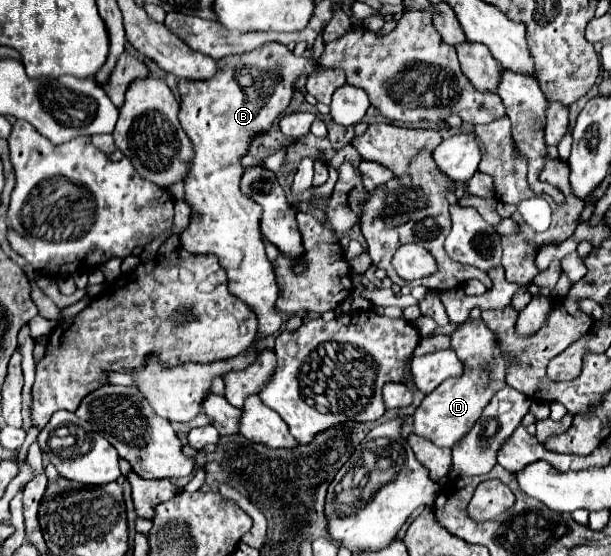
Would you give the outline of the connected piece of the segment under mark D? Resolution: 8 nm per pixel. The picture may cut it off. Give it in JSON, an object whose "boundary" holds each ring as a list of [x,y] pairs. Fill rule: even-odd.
{"boundary":[[[467,319],[457,325],[451,333],[451,349],[465,365],[463,375],[443,381],[433,393],[425,395],[415,413],[415,433],[429,439],[437,447],[453,447],[453,443],[457,443],[465,431],[473,427],[491,397],[507,385],[505,371],[515,363],[513,359],[505,359],[497,333],[491,331],[481,319]]]}

